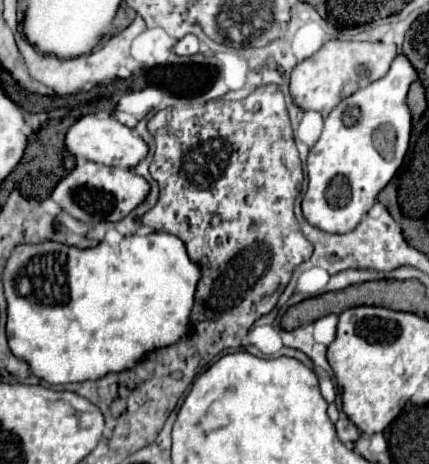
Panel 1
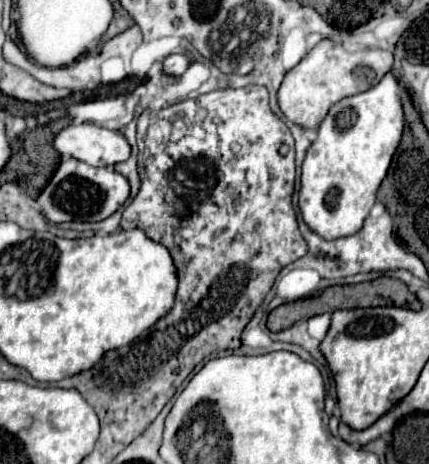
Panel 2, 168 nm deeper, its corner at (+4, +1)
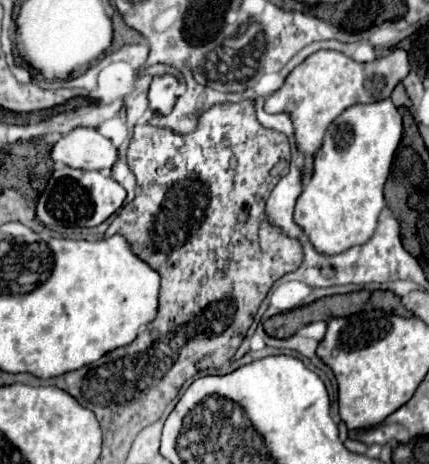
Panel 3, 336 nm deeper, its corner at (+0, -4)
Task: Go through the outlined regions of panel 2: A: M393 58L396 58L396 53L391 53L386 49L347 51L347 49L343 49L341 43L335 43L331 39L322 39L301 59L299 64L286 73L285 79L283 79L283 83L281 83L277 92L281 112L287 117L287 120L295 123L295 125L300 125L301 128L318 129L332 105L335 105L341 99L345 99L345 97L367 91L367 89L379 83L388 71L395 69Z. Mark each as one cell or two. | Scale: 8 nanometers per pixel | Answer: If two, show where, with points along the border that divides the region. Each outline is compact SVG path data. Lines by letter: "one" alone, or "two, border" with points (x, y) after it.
A: one

